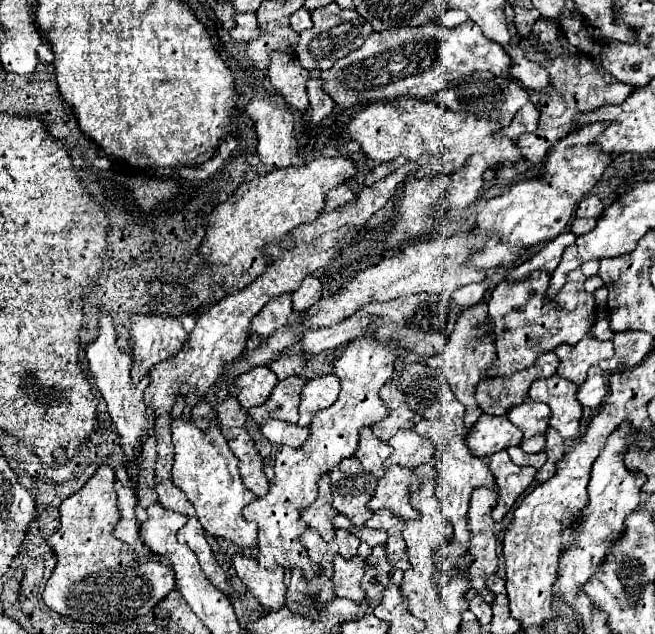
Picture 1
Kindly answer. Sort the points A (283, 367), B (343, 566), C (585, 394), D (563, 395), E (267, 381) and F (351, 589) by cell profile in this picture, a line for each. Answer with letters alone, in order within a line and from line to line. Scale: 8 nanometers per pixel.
A
B F
C
D
E

